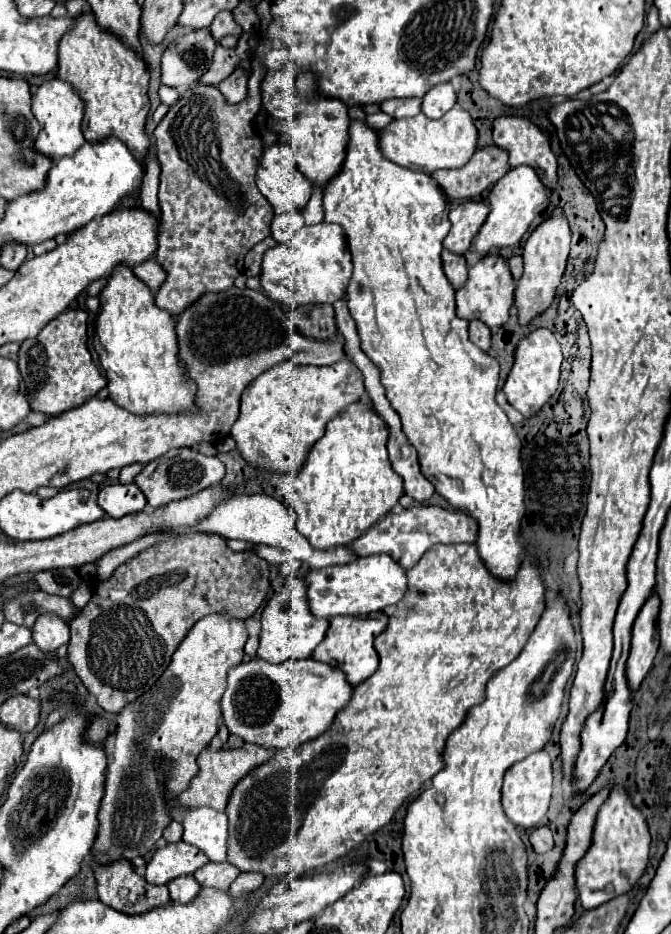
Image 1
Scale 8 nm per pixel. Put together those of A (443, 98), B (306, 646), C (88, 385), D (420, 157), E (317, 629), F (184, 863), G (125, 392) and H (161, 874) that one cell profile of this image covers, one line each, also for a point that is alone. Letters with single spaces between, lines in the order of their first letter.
A
B E
C
D
F H
G

